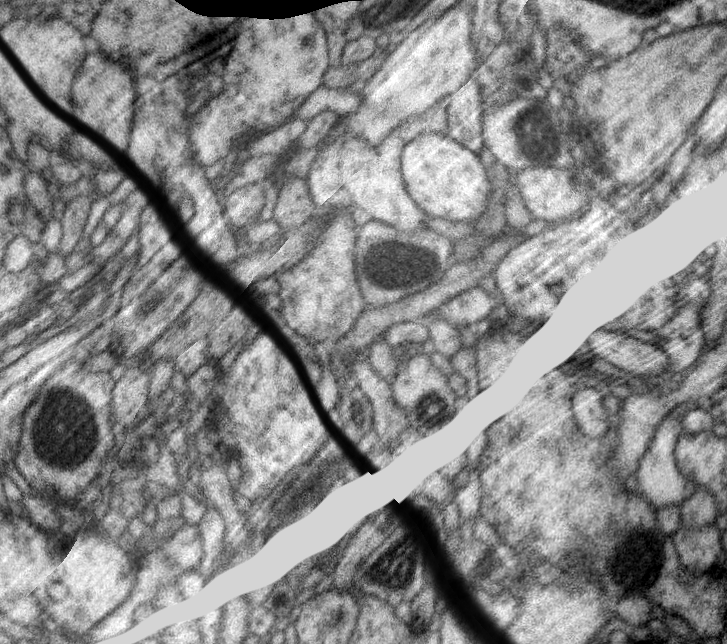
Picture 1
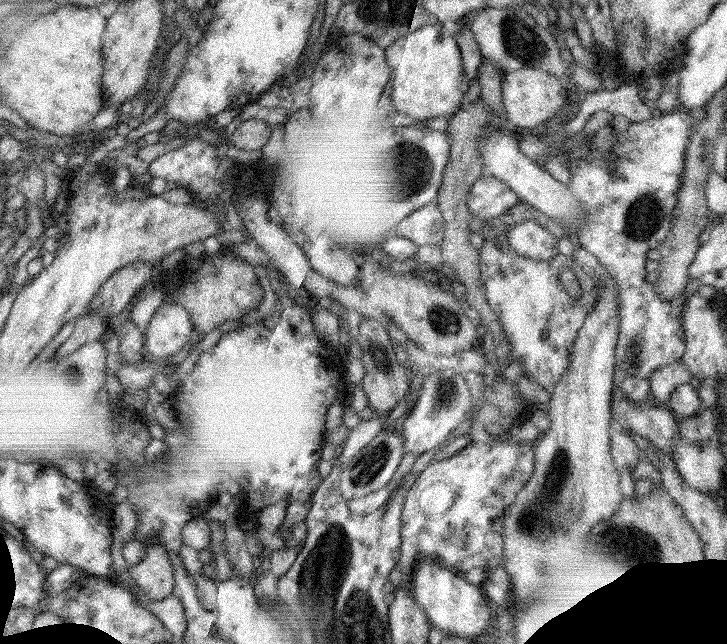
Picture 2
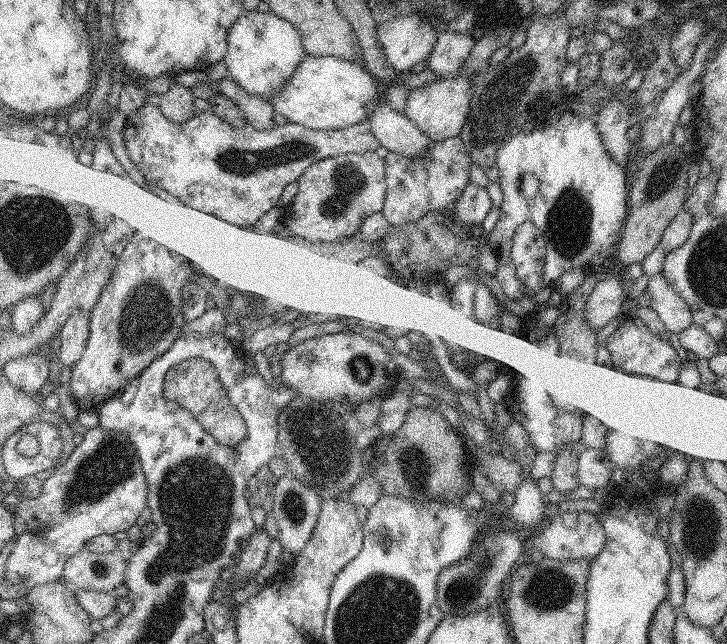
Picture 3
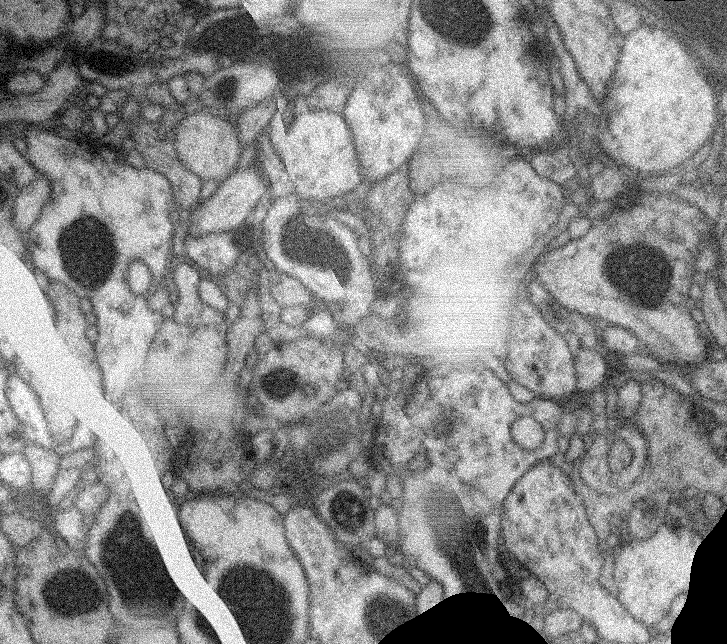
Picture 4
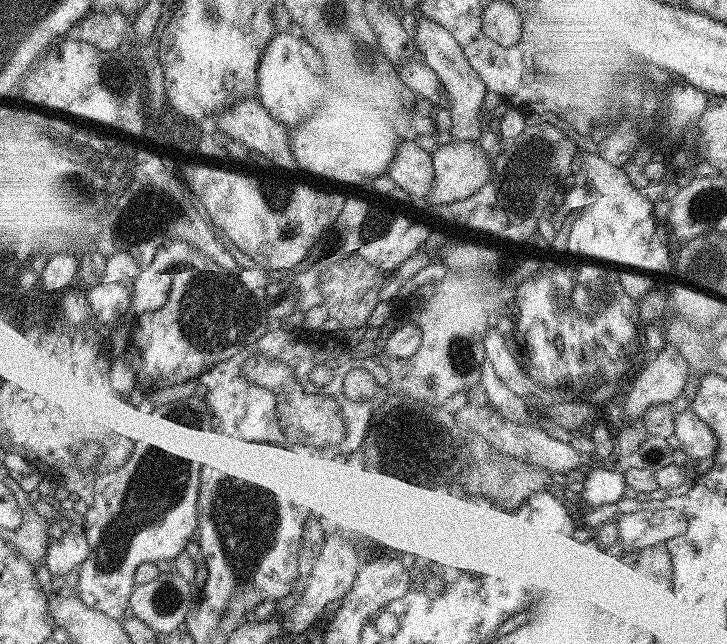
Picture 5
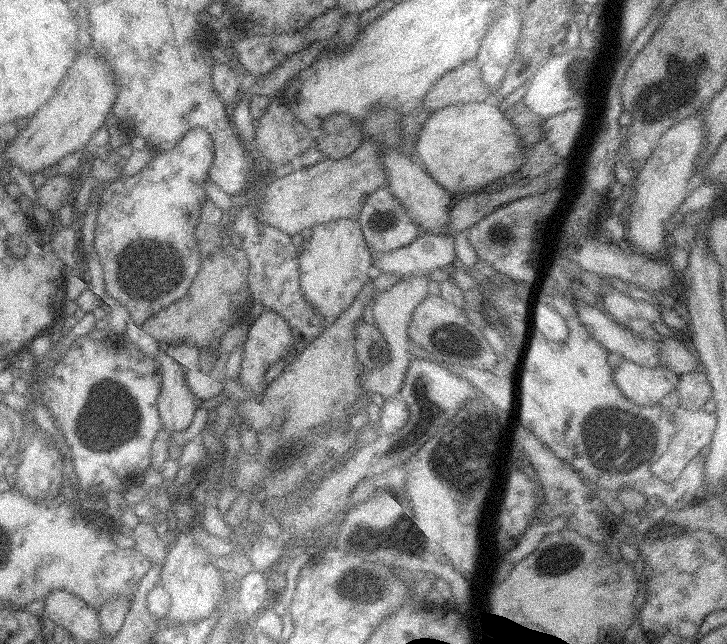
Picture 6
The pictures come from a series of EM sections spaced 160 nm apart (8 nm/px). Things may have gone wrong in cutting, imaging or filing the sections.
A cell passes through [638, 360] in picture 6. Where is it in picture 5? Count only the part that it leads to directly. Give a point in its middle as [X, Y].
[726, 543]

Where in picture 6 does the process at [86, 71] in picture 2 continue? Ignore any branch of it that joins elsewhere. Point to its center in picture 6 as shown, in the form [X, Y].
[8, 51]

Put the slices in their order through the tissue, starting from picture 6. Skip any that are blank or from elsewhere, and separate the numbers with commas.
6, 1, 2, 4, 3, 5

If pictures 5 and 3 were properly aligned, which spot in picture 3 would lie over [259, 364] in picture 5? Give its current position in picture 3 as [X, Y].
[184, 376]

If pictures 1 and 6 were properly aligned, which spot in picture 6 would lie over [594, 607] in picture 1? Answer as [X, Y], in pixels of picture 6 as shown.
[584, 484]

